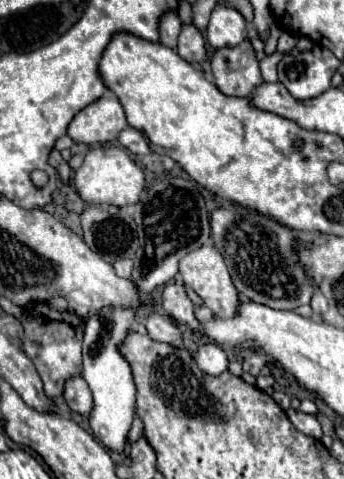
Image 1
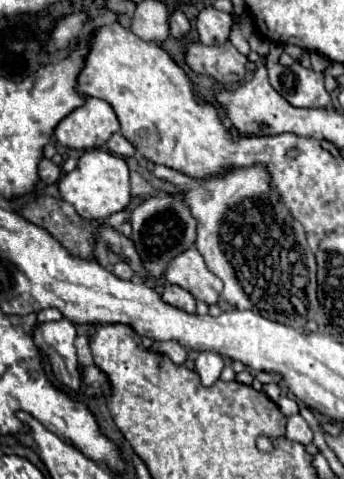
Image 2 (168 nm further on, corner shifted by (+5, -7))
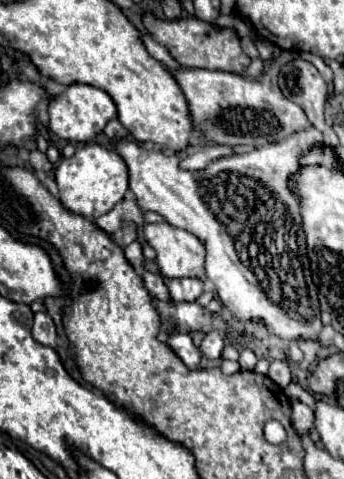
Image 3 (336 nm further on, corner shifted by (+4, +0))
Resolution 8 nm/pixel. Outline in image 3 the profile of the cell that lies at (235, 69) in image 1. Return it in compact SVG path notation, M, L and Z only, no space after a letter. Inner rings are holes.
M145 14L143 22L145 22L147 30L151 32L151 36L159 44L169 48L173 58L185 68L207 68L207 70L225 70L225 72L241 74L251 62L243 54L237 34L233 30L229 30L229 28L215 28L211 24L205 24L203 20L197 20L195 16L165 22L165 20L155 20L153 16Z

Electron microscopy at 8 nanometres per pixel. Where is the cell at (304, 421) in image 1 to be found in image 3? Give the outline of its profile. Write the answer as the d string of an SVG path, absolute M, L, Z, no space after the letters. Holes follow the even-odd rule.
M297 402L293 404L293 414L291 414L291 424L293 428L297 430L299 436L307 434L311 428L313 428L313 422L315 422L315 414L309 406L305 406L303 402Z

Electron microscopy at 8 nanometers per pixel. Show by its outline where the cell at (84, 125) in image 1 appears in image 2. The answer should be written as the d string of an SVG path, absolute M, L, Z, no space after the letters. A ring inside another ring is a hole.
M84 97L84 105L66 115L54 129L62 147L94 149L104 147L112 133L120 129L114 109L96 97Z

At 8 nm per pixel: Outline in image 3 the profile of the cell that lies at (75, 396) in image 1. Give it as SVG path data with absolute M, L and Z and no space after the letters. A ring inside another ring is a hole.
M37 312L35 314L35 324L33 324L33 338L43 344L57 348L57 328L47 312Z

